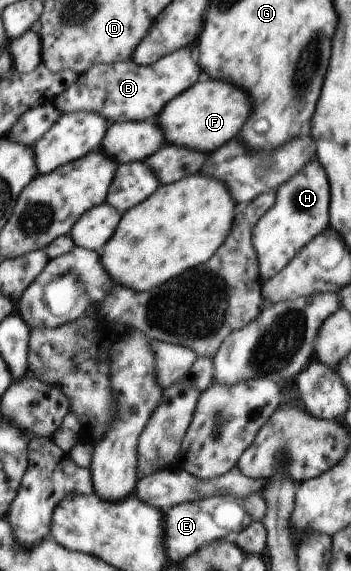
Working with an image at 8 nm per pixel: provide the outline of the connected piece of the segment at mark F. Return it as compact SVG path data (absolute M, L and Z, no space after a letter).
M205 80L196 82L185 92L173 97L161 109L157 122L163 131L166 144L209 154L238 134L247 116L250 115L249 110L251 106L245 92L227 82Z

